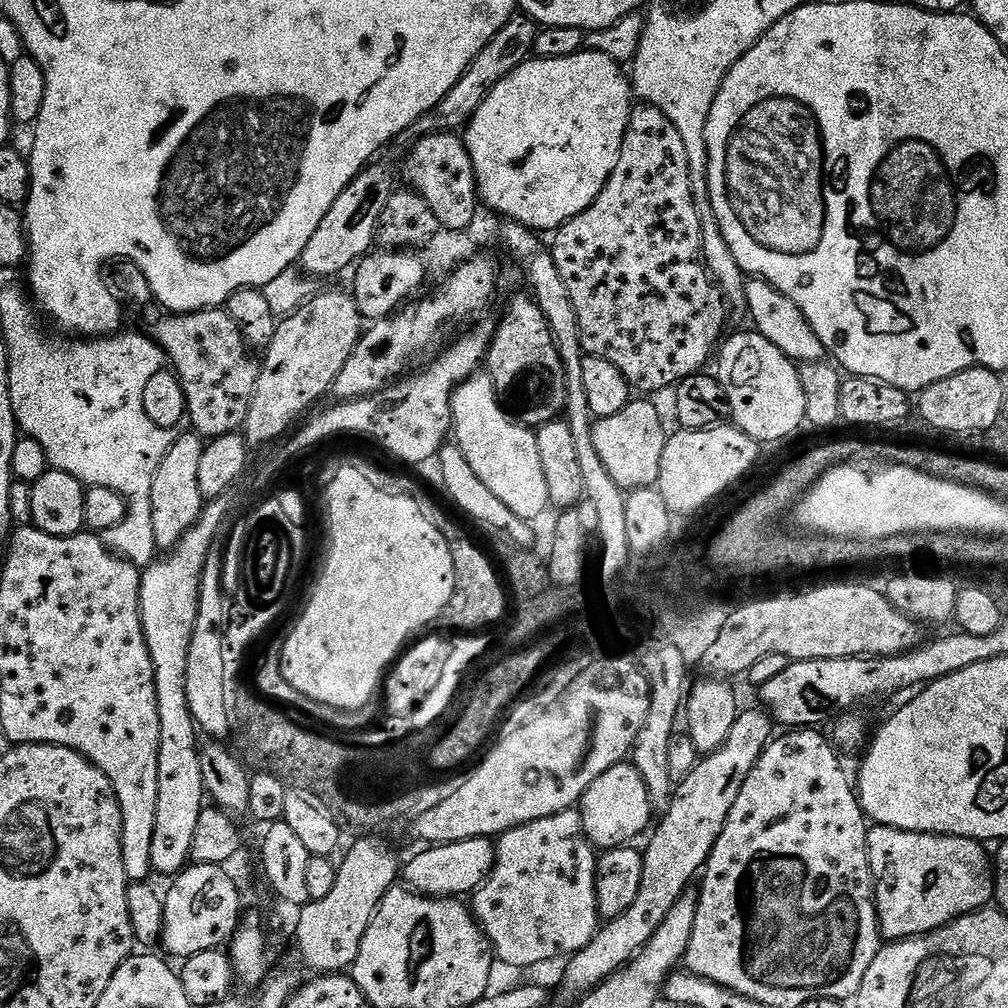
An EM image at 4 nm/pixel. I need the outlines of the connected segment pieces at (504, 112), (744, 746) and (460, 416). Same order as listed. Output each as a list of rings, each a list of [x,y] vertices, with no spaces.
[[[581,50],[570,58],[550,58],[542,60],[539,58],[528,58],[516,69],[512,70],[501,81],[489,88],[485,100],[477,108],[477,112],[468,121],[462,132],[462,139],[470,156],[470,162],[476,175],[476,190],[480,193],[483,207],[493,208],[504,220],[513,220],[522,226],[531,228],[537,234],[555,233],[570,218],[582,214],[602,194],[602,186],[614,174],[614,166],[618,162],[618,154],[622,150],[622,142],[626,138],[626,126],[630,122],[630,114],[634,107],[634,93],[629,77],[625,69],[604,53]]]
[[[763,707],[748,708],[737,715],[730,738],[722,742],[718,750],[703,757],[694,766],[687,778],[679,781],[672,797],[672,804],[663,813],[660,825],[655,825],[651,833],[652,841],[648,849],[643,849],[644,865],[642,866],[642,886],[634,906],[618,918],[607,921],[594,934],[594,938],[585,948],[578,950],[567,961],[564,968],[564,992],[568,996],[583,997],[585,994],[604,983],[609,976],[621,971],[632,963],[636,953],[650,942],[654,930],[662,926],[662,918],[674,910],[674,902],[684,892],[689,891],[692,879],[708,863],[708,856],[716,845],[716,839],[726,826],[726,818],[738,799],[738,790],[742,782],[750,778],[750,770],[758,762],[769,740],[773,739],[774,721]]]
[[[477,374],[457,386],[452,393],[452,428],[455,443],[460,445],[466,462],[470,462],[470,470],[482,478],[494,498],[506,502],[518,518],[529,522],[536,522],[544,511],[549,511],[536,433],[529,425],[513,418],[501,404],[491,376]]]

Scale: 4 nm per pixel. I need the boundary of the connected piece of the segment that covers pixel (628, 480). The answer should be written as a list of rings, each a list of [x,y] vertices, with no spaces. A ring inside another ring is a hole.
[[[632,398],[618,414],[613,416],[601,416],[592,425],[594,436],[594,450],[598,450],[598,458],[606,465],[606,470],[610,470],[610,478],[618,482],[618,486],[625,490],[633,488],[651,488],[659,481],[660,467],[662,466],[662,450],[666,446],[669,433],[664,432],[664,420],[660,417],[660,412],[651,404],[648,398]]]

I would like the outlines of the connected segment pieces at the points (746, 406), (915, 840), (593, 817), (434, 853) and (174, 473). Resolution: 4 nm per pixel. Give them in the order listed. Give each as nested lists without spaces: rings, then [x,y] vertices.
[[[755,330],[748,332],[736,332],[732,337],[725,339],[718,348],[718,360],[720,356],[720,372],[718,379],[724,388],[728,399],[728,405],[732,411],[731,423],[746,433],[751,440],[767,446],[775,440],[784,440],[792,436],[800,427],[805,427],[806,421],[806,390],[802,390],[802,378],[800,369],[795,360],[786,358],[774,342],[766,342],[762,334]]]
[[[872,826],[868,830],[868,864],[872,868],[872,883],[874,885],[874,899],[876,901],[876,918],[880,922],[880,934],[885,941],[899,942],[913,938],[923,938],[937,928],[944,928],[957,920],[959,916],[965,916],[971,912],[977,912],[980,908],[987,908],[994,900],[994,864],[990,859],[985,845],[979,840],[962,838],[961,836],[939,836],[933,832],[911,832],[910,830],[898,830],[883,826]]]
[[[631,762],[614,765],[610,770],[606,770],[606,774],[602,774],[602,778],[593,782],[584,791],[584,799],[580,801],[578,811],[584,823],[584,832],[588,835],[592,847],[597,850],[631,845],[635,836],[649,831],[653,823],[652,816],[654,817],[652,803],[646,794],[646,782],[642,782],[638,770]]]
[[[491,837],[464,839],[422,850],[409,863],[405,863],[402,878],[409,889],[433,898],[458,898],[462,894],[466,896],[475,892],[488,880],[496,861],[495,843]]]
[[[192,430],[185,436],[177,435],[170,450],[166,450],[166,458],[162,458],[162,466],[158,466],[158,474],[154,474],[154,486],[150,486],[150,515],[154,518],[157,549],[173,548],[202,514],[206,501],[198,487],[198,469],[202,467],[205,443],[205,437]]]

